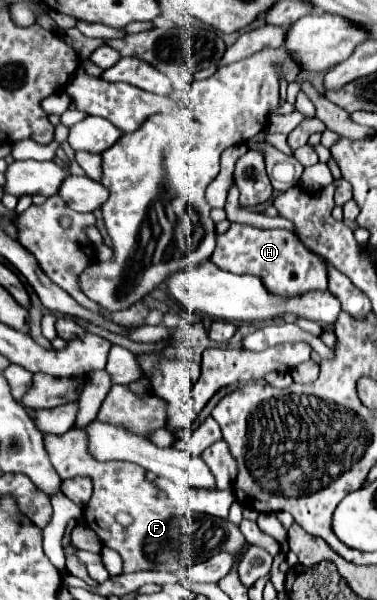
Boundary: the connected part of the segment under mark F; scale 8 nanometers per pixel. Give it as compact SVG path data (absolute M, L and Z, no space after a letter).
M71 429L65 433L65 437L45 437L45 449L49 453L51 465L61 477L77 477L85 475L93 479L93 497L85 507L83 521L89 529L95 531L95 535L101 539L101 543L113 551L117 551L123 559L123 573L133 573L133 571L183 571L183 567L189 567L193 563L193 555L213 555L221 551L237 553L241 545L245 543L243 533L239 531L237 525L229 523L227 519L221 521L219 517L209 517L203 513L187 513L187 515L175 515L173 509L167 503L167 495L157 489L147 477L145 469L139 465L127 463L127 461L93 461L89 457L87 445L85 445L85 431L83 429Z

